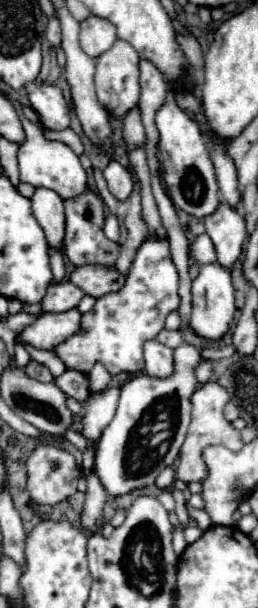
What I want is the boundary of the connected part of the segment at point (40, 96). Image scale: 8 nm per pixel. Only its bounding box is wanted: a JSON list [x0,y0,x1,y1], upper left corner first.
[29,83,71,131]

